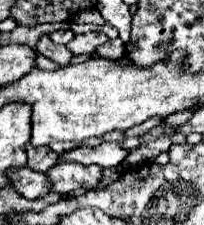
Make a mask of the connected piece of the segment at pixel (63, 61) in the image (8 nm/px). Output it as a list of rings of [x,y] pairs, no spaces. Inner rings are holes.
[[[49,37],[39,41],[37,49],[39,49],[39,53],[43,53],[45,57],[49,57],[51,61],[55,61],[61,67],[67,67],[71,63],[71,57],[73,57],[73,53],[65,45],[51,45]]]

